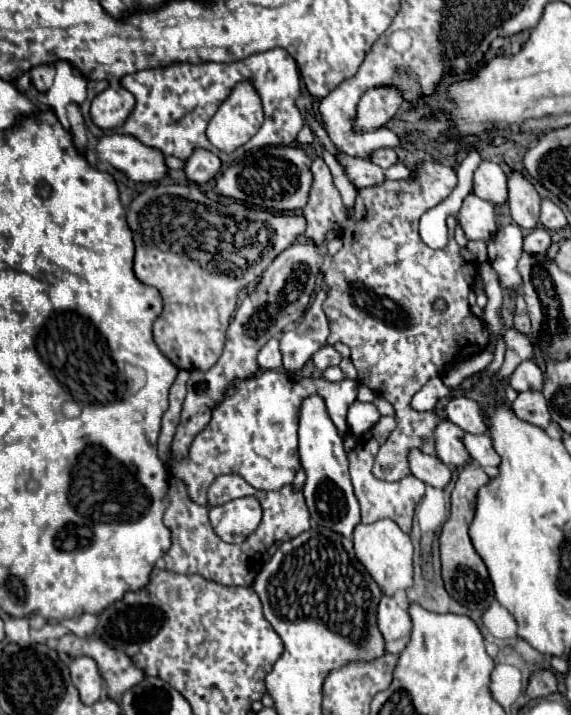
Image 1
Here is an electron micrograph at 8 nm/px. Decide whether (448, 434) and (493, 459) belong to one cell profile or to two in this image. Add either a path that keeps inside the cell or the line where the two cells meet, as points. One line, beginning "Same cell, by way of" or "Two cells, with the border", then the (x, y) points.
Two cells, with the border (465, 433), (464, 437), (462, 438), (462, 442), (464, 443), (464, 448), (466, 448), (468, 454), (470, 455), (471, 461)

